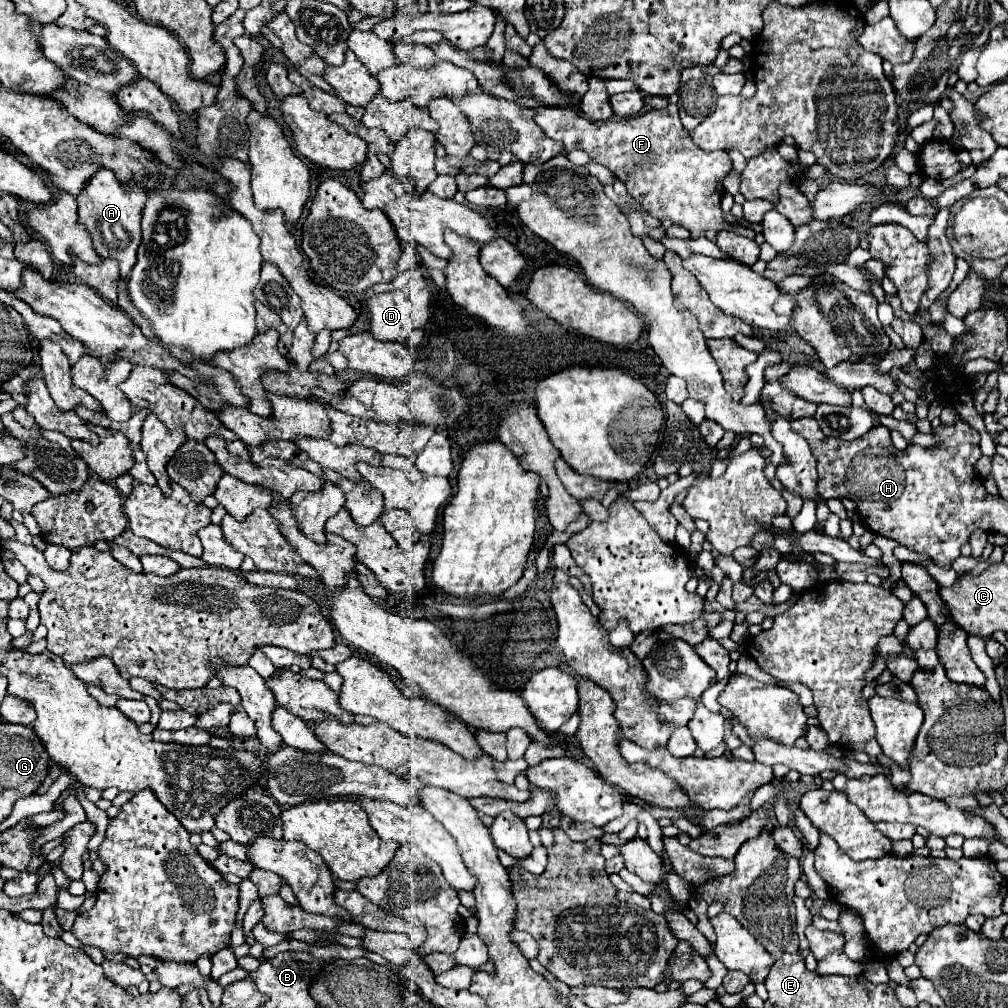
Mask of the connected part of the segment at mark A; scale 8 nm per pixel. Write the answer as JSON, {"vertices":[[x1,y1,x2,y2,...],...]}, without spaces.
{"vertices":[[101,168,77,196,79,224,85,226,93,236,93,246,101,258,113,258,119,262,123,280,129,278,129,272,137,260,137,248,141,244,141,210,145,206,145,200,147,194,141,188,127,190,117,182,115,174,109,168]]}

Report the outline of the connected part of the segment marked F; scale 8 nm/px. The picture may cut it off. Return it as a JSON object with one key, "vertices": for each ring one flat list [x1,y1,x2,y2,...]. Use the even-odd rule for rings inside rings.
{"vertices":[[442,41,437,44,430,45,430,48,435,52,439,59,449,61,457,66,463,66,467,68,475,78,477,82,481,82,481,90,485,94,491,94,495,98,501,98,501,100,509,100,509,102,515,102,523,108,529,108,535,112,535,122,543,128,543,132,553,138,553,140,559,140,565,144,565,150,571,152,575,148,579,150,585,150,591,160,607,166,615,178,619,178,629,194,633,198,637,198,643,208,655,216,655,218,669,218,671,222,679,222,683,224,689,232,691,232,691,238,709,238,709,240,715,240,717,238,717,232,721,230,737,230,733,224,729,224,725,220,725,214,719,206,719,200,725,192,723,188,723,178,727,176,727,172,733,168,731,164,731,158,727,152,705,152,701,148,697,148,697,144,693,144,693,140,687,138,687,130,681,126,681,120,679,120,679,114,677,114,677,108,669,106,669,108,661,108,661,110,649,110,641,116,635,116,635,118,627,118,627,120,605,120,605,122,589,122,581,116,577,116,577,110,575,108,569,108,569,106,547,106,547,104,541,104,541,100,533,100,533,96,521,96,519,92,515,92,511,88,511,82,507,80,507,74,501,70,501,68,495,68,491,66,489,62,485,60,477,60,477,58,471,58,469,54,463,54,458,49,454,48,448,41]]}

